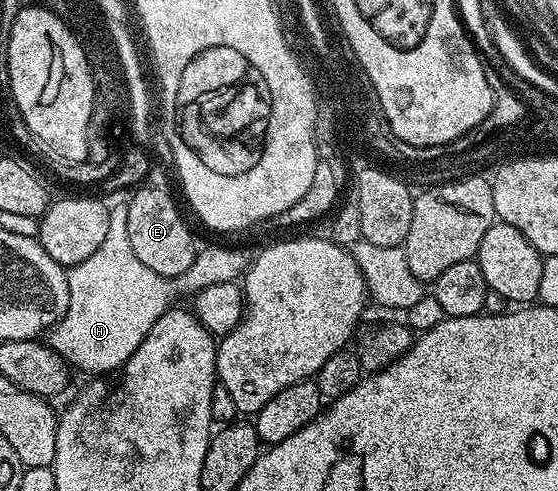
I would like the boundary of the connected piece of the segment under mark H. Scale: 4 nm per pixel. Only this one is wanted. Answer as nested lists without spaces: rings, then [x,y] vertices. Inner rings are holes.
[[[112,205],[110,212],[109,233],[101,248],[97,248],[89,260],[67,270],[69,308],[45,338],[48,346],[74,365],[76,362],[81,369],[88,370],[91,376],[107,376],[103,374],[124,366],[129,356],[137,352],[141,340],[145,340],[156,320],[172,309],[175,293],[194,296],[211,284],[242,279],[249,265],[248,255],[231,246],[207,246],[196,253],[193,264],[185,273],[178,274],[173,280],[163,278],[133,256],[126,205]]]

